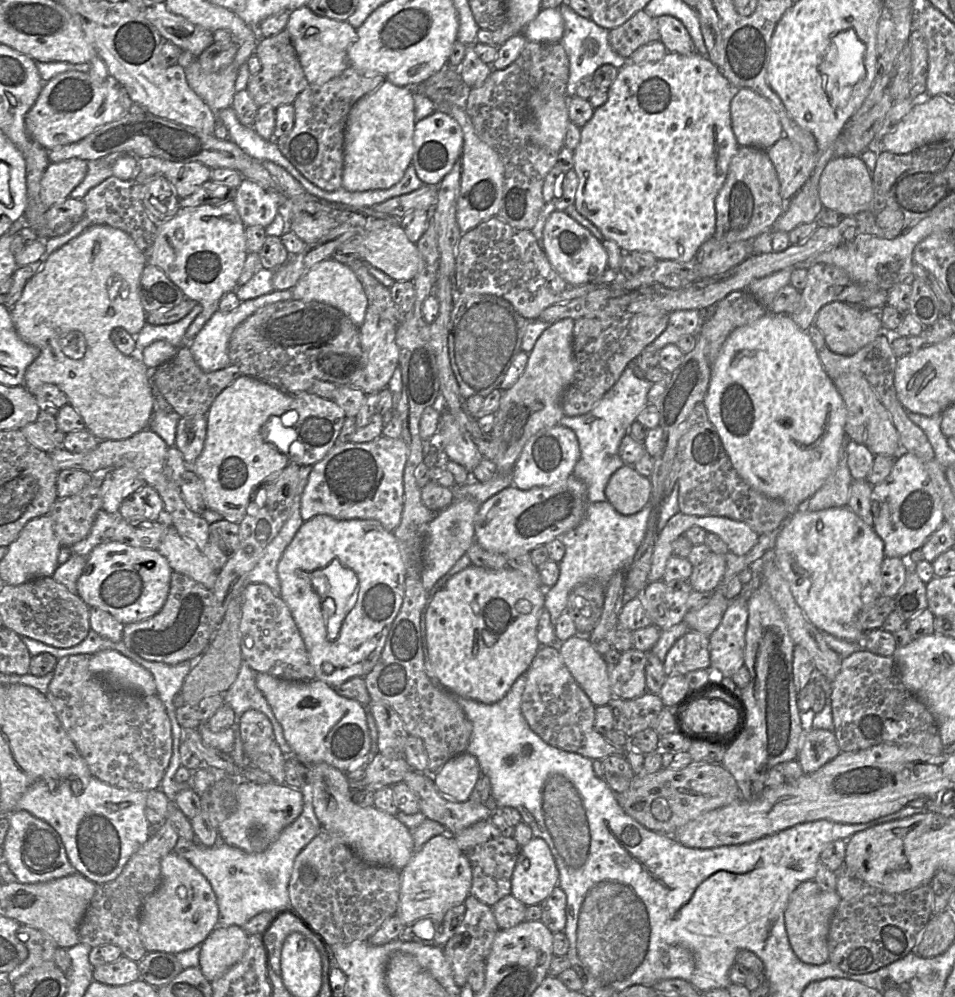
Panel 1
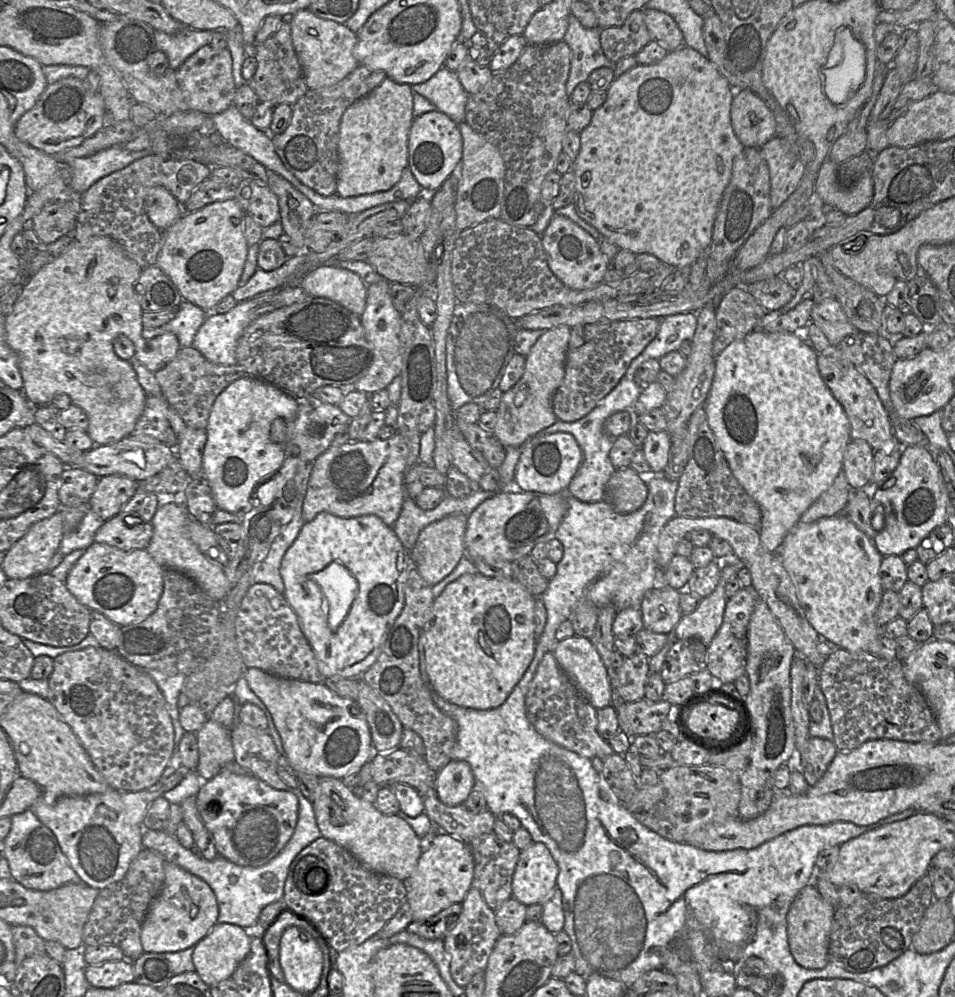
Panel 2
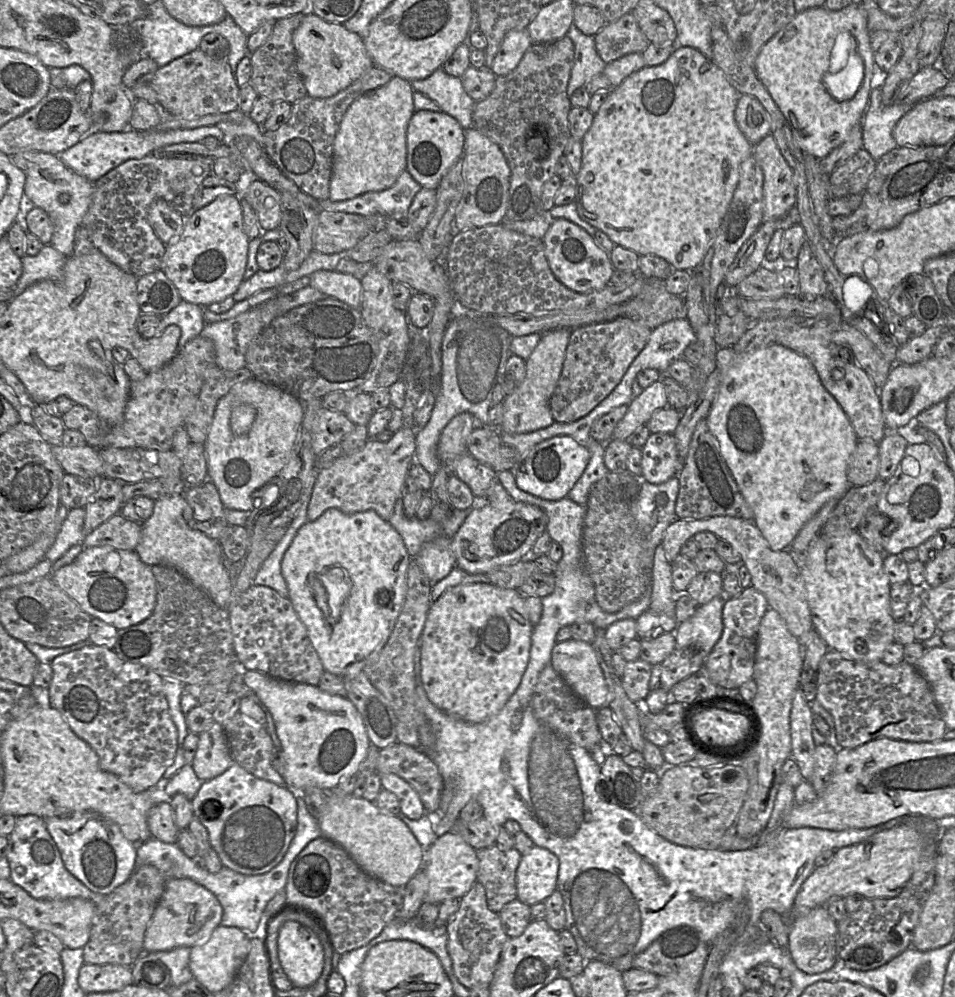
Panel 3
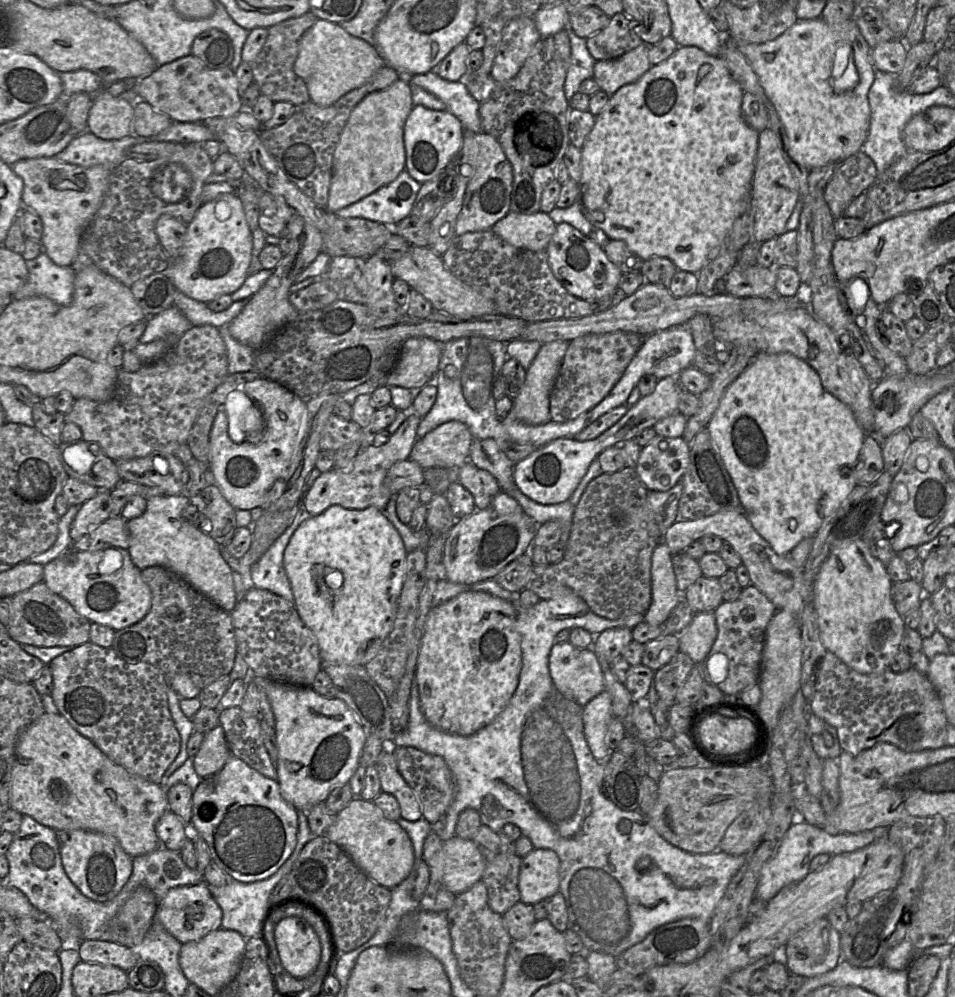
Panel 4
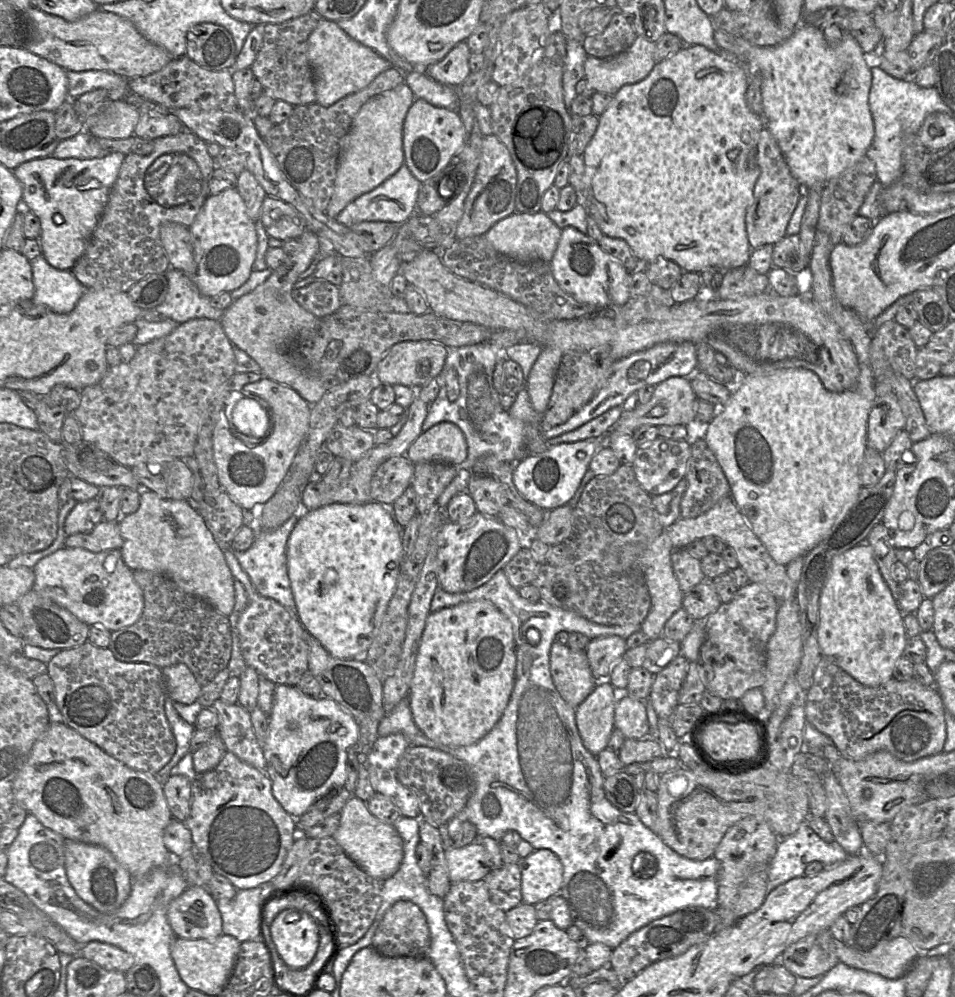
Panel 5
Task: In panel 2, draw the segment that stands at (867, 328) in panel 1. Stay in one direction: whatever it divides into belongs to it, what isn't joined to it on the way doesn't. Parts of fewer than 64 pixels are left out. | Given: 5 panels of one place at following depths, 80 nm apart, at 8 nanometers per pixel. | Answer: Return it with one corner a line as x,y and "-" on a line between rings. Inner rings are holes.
829,298
813,306
811,322
818,326
830,345
841,343
847,336
859,331
847,318
841,304

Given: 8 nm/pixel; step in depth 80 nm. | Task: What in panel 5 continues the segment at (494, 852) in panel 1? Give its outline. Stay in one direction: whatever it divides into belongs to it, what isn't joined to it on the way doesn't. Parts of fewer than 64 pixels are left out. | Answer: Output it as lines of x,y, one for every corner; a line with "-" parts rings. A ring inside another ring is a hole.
503,864
503,866
498,869
492,869
485,876
484,880
488,886
492,902
504,912
522,903
522,880
519,864

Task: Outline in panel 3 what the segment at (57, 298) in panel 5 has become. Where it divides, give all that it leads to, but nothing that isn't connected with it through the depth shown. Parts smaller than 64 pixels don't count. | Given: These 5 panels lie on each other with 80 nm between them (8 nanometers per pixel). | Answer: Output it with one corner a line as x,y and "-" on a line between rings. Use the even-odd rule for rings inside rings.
43,245
34,256
24,255
22,274
13,288
14,295
20,295
30,285
41,280
60,280
66,258
51,245

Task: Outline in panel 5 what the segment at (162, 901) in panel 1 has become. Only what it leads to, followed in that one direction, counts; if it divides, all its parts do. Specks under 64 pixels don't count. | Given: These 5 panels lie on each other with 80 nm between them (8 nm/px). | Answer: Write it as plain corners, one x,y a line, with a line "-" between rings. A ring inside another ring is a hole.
203,885
189,886
173,899
168,906
167,919
179,938
215,939
222,934
222,918
216,901

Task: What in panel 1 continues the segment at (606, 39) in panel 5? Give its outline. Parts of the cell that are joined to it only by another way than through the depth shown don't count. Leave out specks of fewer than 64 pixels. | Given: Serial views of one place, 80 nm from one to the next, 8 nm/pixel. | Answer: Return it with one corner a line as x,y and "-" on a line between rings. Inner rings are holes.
643,9
621,26
609,30
608,39
617,54
629,59
639,47
660,41
660,33
655,18
650,17

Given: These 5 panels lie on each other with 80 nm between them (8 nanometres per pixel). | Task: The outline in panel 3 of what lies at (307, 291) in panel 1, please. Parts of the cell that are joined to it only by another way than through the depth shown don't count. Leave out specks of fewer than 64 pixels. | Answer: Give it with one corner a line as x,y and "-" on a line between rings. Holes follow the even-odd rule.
317,270
309,275
310,286
328,297
360,309
362,301
361,280
337,270

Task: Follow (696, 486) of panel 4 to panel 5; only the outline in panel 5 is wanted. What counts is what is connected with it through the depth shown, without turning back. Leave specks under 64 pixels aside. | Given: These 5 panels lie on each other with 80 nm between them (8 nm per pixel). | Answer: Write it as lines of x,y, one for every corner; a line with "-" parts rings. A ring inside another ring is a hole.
703,436
692,438
691,457
685,476
687,489
681,500
681,517
694,519
713,508
722,498
731,496
729,482

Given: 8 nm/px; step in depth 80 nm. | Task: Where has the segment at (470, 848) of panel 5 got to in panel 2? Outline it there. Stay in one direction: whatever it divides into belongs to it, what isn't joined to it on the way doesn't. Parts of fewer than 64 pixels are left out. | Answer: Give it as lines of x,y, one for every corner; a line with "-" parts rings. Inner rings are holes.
439,831
428,849
420,855
413,874
403,881
412,921
427,920
454,903
462,903
472,887
473,875
474,860
469,845

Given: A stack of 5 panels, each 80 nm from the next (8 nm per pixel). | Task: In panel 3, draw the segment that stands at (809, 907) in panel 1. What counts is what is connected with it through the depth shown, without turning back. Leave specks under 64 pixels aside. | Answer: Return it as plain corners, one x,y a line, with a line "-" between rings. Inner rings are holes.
818,906
797,917
790,925
788,952
799,970
806,974
818,974
829,970
838,960
836,952
837,922
825,906

